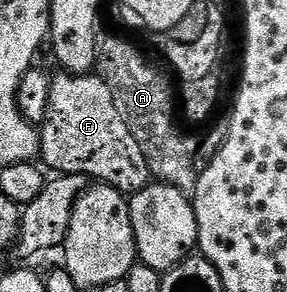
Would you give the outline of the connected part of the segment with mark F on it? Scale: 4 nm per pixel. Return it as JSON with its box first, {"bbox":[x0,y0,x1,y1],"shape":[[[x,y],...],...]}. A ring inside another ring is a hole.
{"bbox":[39,71,151,195],"shape":[[[64,71],[58,74],[58,77],[52,78],[45,119],[39,129],[41,135],[39,157],[42,162],[45,160],[44,168],[54,169],[52,172],[57,175],[82,173],[87,179],[113,186],[124,195],[138,193],[141,188],[150,184],[151,174],[147,167],[147,159],[139,143],[135,143],[135,135],[131,135],[123,115],[119,115],[115,99],[105,80],[100,75],[74,75]]]}

